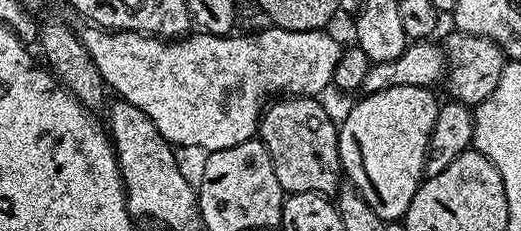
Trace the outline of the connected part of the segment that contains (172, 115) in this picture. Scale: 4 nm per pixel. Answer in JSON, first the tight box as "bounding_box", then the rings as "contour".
{"bounding_box":[81,27,344,153],"contour":[[[269,27],[251,37],[194,31],[181,39],[163,39],[145,33],[130,33],[126,29],[86,28],[90,29],[81,30],[81,41],[105,84],[111,90],[114,88],[121,100],[140,107],[140,111],[156,123],[156,131],[160,131],[171,145],[202,149],[206,153],[251,140],[257,134],[258,123],[271,99],[279,95],[317,98],[322,95],[318,93],[326,88],[329,90],[344,48],[343,42],[338,42],[330,31],[320,29],[292,31]]]}

